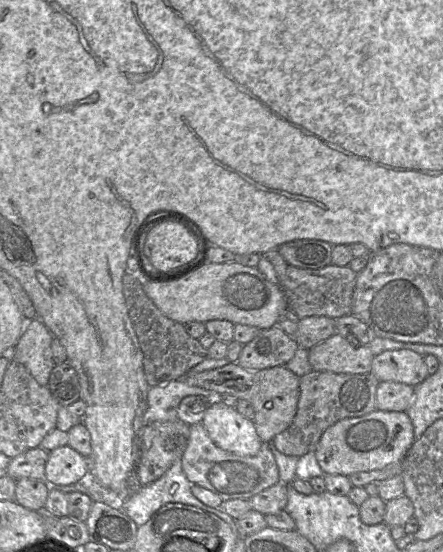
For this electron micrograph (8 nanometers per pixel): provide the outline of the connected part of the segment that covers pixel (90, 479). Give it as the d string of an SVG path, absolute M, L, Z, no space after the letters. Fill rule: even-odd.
M90 473L79 482L72 485L57 485L48 480L44 480L48 490L57 489L64 493L81 492L88 495L93 502L103 502L115 509L123 510L125 501L124 495L119 495L112 490L102 486Z

